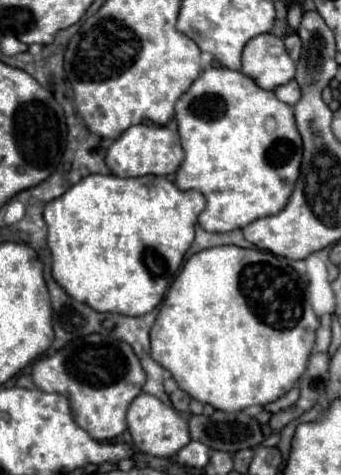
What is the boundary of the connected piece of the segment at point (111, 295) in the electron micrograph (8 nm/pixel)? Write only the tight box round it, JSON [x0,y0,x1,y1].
[45,174,203,316]

